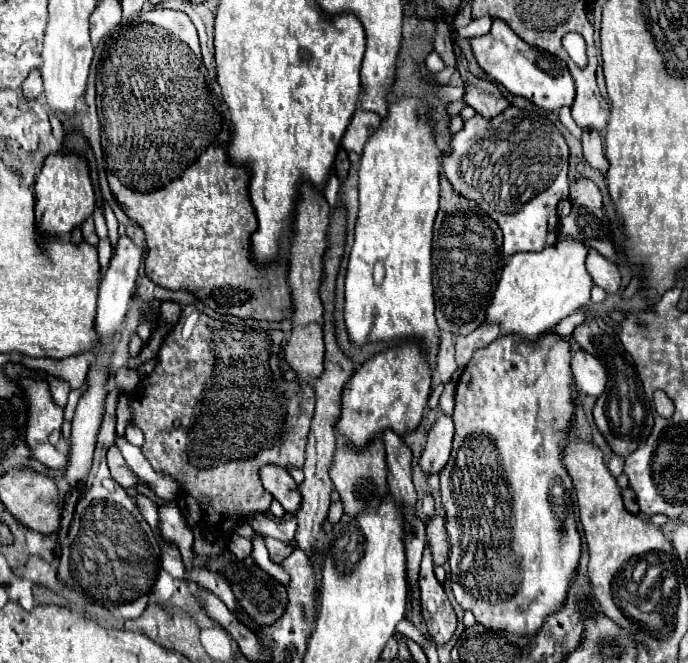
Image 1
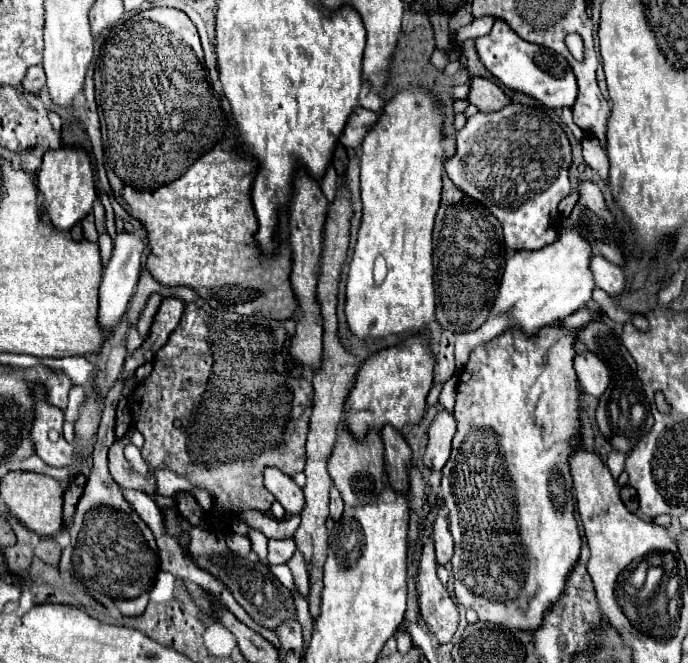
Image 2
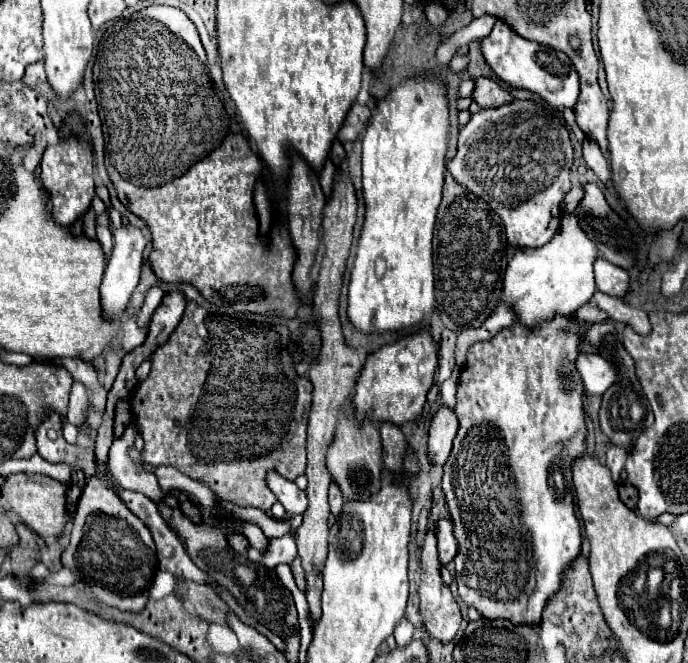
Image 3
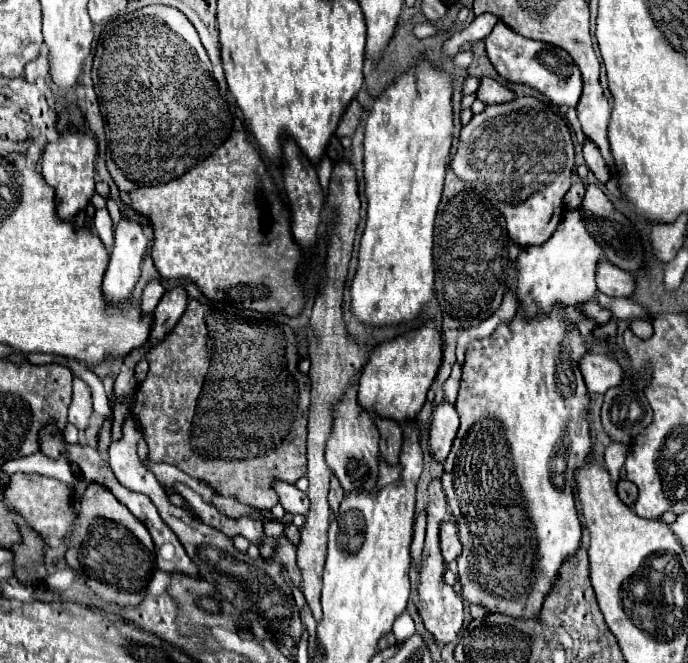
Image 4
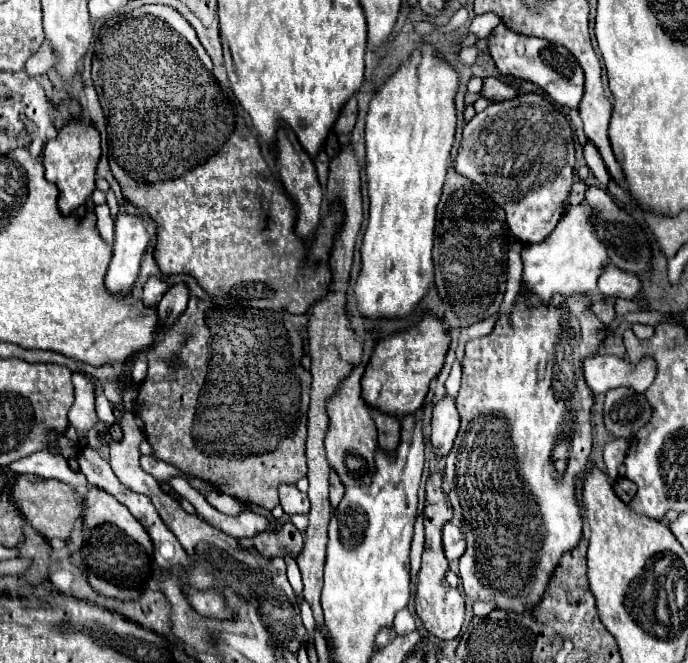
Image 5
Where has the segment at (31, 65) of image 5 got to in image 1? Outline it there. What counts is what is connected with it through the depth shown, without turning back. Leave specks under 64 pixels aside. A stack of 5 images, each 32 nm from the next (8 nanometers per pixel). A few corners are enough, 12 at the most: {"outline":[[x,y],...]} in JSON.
{"outline":[[34,70],[22,84],[24,98],[34,100],[42,94],[40,70]]}

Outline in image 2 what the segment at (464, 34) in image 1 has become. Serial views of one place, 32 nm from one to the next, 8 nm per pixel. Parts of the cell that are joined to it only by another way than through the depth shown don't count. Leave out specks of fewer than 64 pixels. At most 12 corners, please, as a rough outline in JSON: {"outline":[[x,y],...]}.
{"outline":[[492,16],[476,18],[460,28],[452,39],[458,42],[486,36],[492,30]]}

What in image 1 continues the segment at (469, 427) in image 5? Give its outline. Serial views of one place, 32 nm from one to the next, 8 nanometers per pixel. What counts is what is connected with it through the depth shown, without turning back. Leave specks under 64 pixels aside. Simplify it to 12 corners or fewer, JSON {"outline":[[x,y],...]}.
{"outline":[[500,336],[440,472],[456,602],[536,636],[580,564],[568,344]]}

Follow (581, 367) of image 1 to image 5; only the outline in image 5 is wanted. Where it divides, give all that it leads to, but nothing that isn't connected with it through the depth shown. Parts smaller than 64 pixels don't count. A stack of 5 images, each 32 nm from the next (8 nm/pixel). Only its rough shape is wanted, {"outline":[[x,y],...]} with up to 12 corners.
{"outline":[[588,356],[588,388],[608,392],[632,386],[644,392],[656,366],[644,358],[632,366],[618,356]]}

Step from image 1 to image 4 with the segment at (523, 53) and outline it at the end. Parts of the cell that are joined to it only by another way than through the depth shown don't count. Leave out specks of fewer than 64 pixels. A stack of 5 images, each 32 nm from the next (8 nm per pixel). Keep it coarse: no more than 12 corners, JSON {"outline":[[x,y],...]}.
{"outline":[[504,22],[484,40],[504,80],[574,108],[580,70],[564,50]]}

